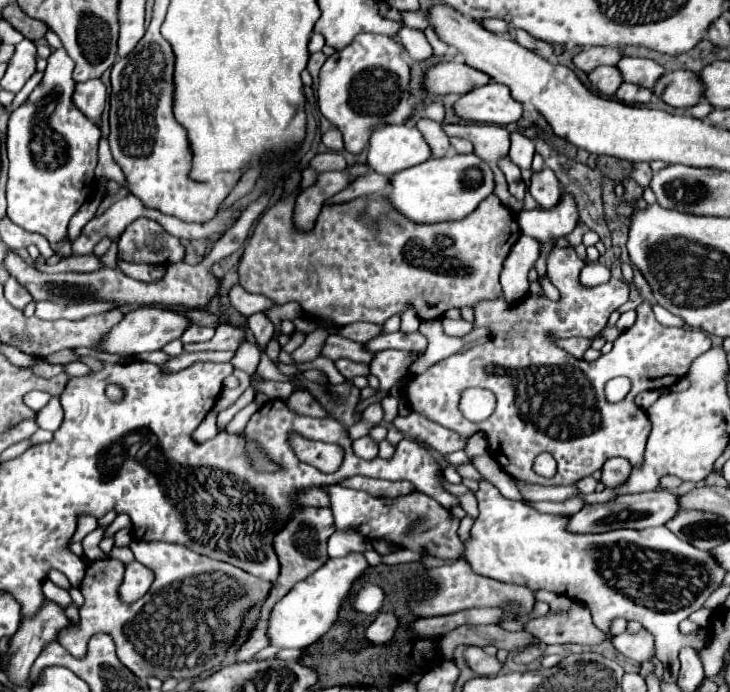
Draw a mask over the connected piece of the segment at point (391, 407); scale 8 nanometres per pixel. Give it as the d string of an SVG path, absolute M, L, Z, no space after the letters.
M395 397L387 398L387 400L383 400L383 402L381 402L381 405L384 410L383 419L386 422L391 423L394 420L394 418L398 415L398 399L396 399Z

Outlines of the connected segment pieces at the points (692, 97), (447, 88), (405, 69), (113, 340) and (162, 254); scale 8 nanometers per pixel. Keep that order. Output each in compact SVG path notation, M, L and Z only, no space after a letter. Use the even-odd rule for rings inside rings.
M672 71L658 81L654 93L672 107L692 107L702 99L702 79L692 71Z
M440 63L428 69L424 79L424 89L430 95L458 93L464 95L476 87L490 83L490 77L478 69L468 67L466 63Z
M362 33L322 65L318 107L322 115L342 131L344 149L358 155L378 125L402 125L416 113L408 101L408 81L410 65L404 59L402 43L386 35Z
M138 307L130 313L126 313L124 319L118 325L114 325L114 329L110 329L110 333L106 333L106 337L102 337L102 341L98 341L98 345L94 349L98 353L110 353L110 355L122 355L122 357L140 355L146 351L158 351L166 343L180 339L188 325L190 325L190 319L184 317L182 313L172 311L172 309Z
M140 217L132 221L118 241L120 259L130 263L168 265L184 259L182 243L166 233L162 225Z

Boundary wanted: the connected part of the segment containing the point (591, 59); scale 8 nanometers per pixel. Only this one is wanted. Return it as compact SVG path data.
M590 47L586 51L580 51L574 57L574 63L578 69L590 73L600 65L616 65L622 59L622 51L618 47Z

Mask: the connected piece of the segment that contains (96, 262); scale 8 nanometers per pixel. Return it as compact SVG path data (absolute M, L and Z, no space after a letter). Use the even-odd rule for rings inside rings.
M70 255L68 259L58 261L56 265L42 265L38 269L46 271L46 273L92 273L96 269L100 269L100 257L96 255Z

